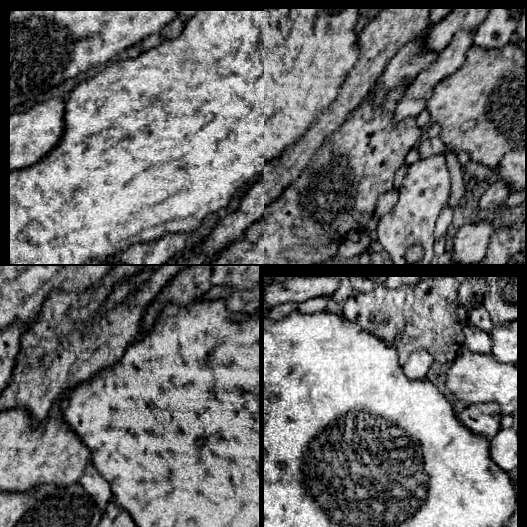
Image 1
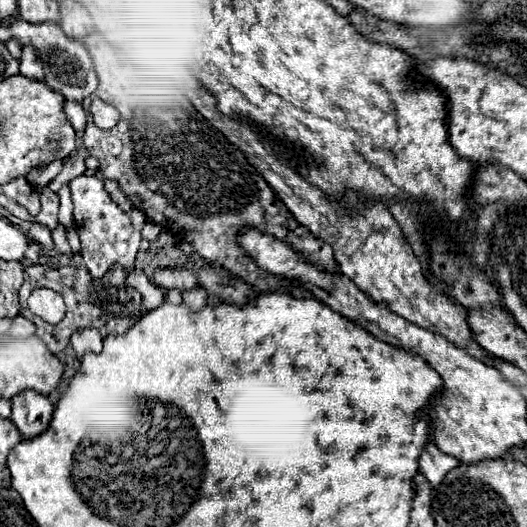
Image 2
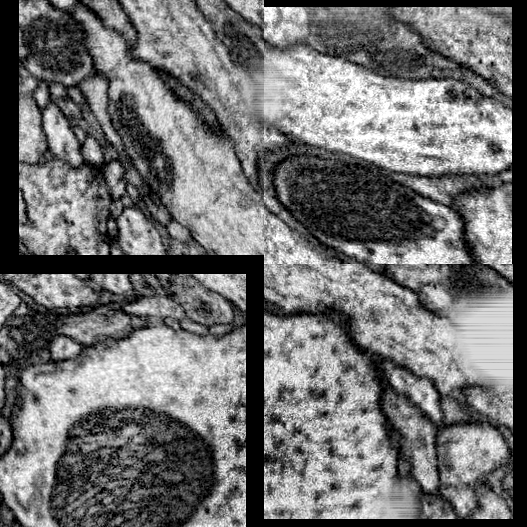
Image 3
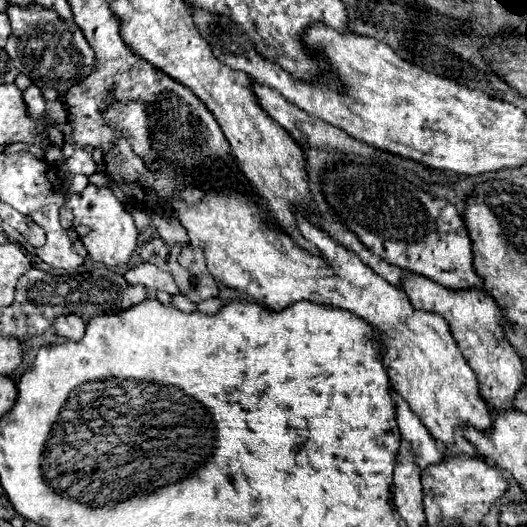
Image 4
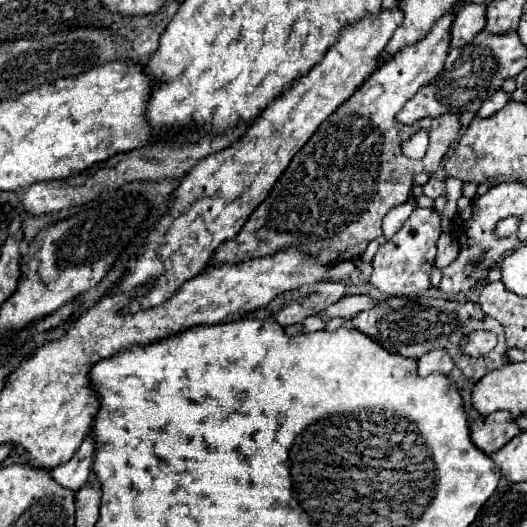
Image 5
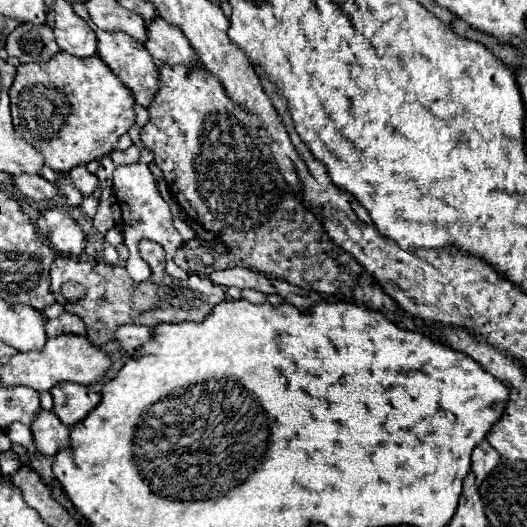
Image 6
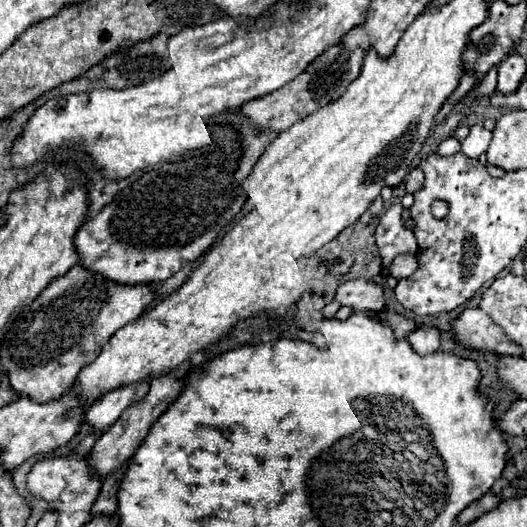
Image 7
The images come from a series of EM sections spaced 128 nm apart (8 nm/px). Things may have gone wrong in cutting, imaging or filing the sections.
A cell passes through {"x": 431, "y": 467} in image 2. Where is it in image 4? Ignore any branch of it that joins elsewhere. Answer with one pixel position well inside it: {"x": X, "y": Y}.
{"x": 424, "y": 450}

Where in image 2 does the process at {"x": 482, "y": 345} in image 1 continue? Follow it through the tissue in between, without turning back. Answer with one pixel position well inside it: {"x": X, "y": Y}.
{"x": 21, "y": 327}

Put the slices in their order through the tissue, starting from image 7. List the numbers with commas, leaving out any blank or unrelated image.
7, 3, 4, 5, 2, 6, 1

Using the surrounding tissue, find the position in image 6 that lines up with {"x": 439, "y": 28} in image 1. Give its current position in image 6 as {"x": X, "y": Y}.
{"x": 161, "y": 46}

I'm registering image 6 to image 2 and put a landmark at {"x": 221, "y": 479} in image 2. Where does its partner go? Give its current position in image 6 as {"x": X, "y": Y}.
{"x": 288, "y": 441}

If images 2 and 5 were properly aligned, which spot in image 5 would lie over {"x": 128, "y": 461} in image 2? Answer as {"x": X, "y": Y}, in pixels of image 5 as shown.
{"x": 370, "y": 473}

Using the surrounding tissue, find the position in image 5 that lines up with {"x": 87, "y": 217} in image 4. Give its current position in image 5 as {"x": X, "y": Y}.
{"x": 421, "y": 245}

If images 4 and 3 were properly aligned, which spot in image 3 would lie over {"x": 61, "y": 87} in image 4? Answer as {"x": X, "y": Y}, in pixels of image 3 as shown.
{"x": 78, "y": 91}

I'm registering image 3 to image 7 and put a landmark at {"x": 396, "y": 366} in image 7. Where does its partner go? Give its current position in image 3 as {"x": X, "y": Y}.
{"x": 98, "y": 370}

